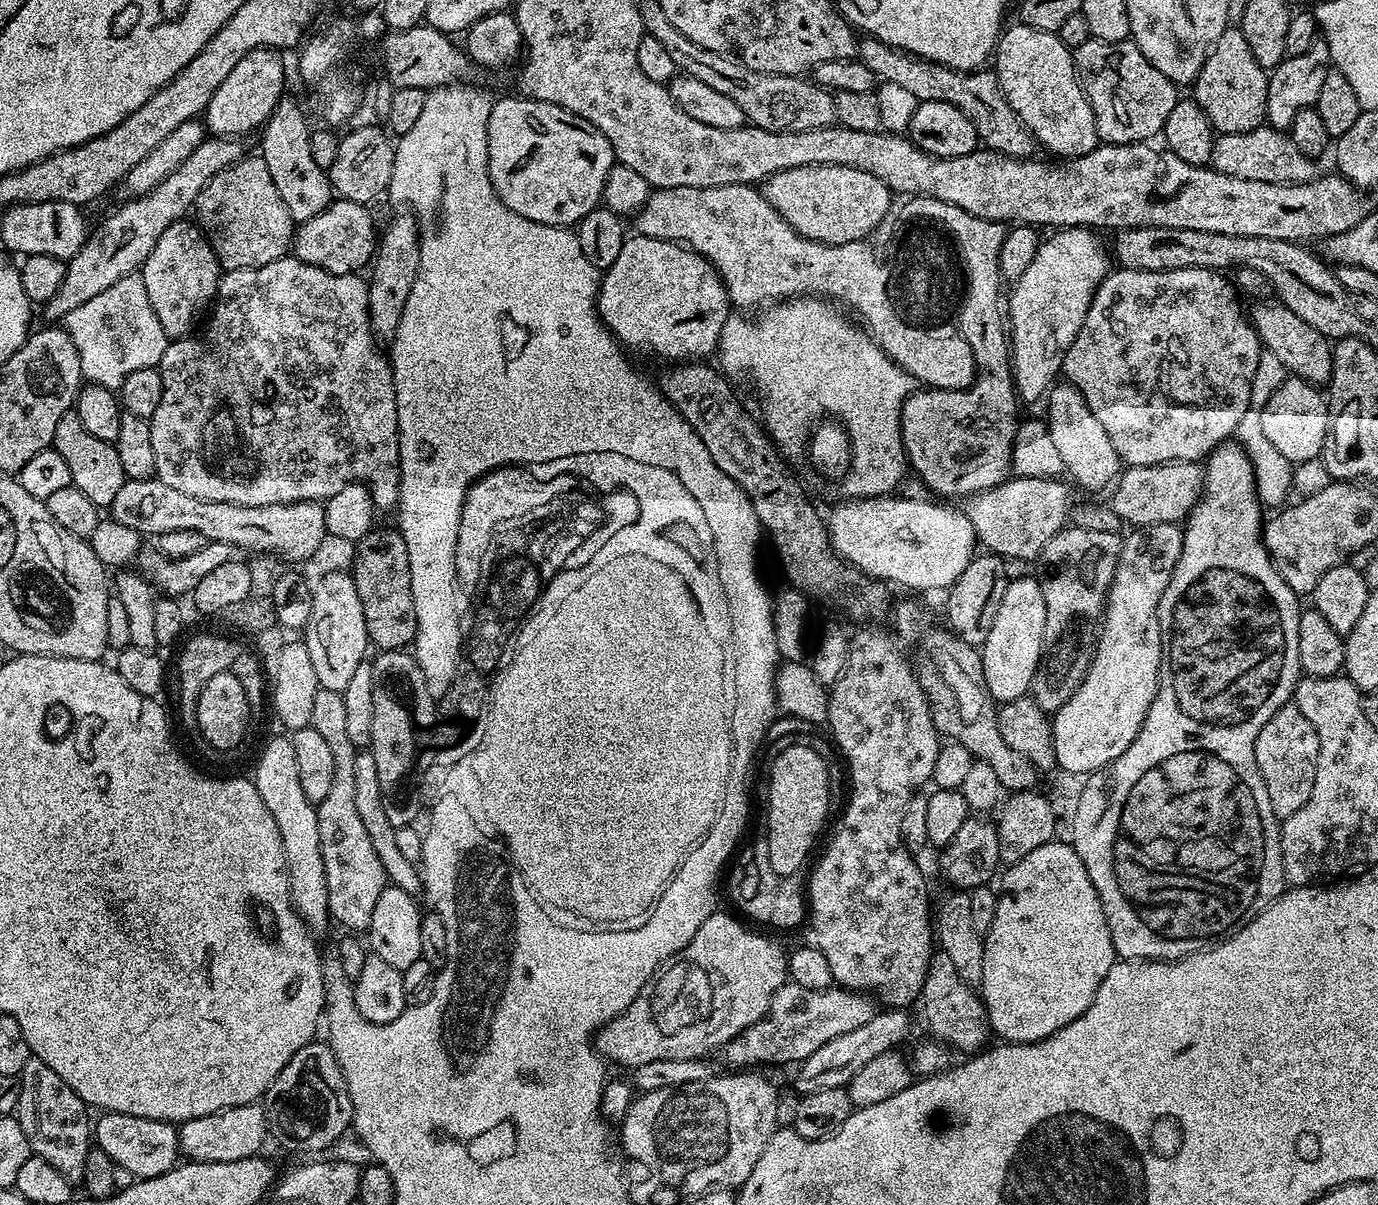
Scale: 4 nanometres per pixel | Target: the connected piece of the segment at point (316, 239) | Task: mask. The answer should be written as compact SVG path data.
M333 199L322 214L316 214L295 229L291 251L297 260L318 266L330 274L363 273L371 265L378 247L378 224L376 228L368 211L367 204Z

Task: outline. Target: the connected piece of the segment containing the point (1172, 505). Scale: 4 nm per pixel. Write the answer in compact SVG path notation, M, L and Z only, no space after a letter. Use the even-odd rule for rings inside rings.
M1175 460L1172 464L1128 466L1111 489L1110 507L1125 525L1145 528L1151 524L1175 524L1187 520L1204 491L1204 470L1199 463Z

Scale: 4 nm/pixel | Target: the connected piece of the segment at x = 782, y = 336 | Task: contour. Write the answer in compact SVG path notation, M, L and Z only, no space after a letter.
M805 294L795 298L785 298L773 303L771 306L765 307L763 311L759 313L759 315L761 314L760 321L747 320L747 318L744 317L747 315L744 314L729 315L728 321L722 326L722 334L720 335L720 343L718 345L718 357L720 356L720 363L718 364L724 376L728 378L735 378L734 376L749 376L749 378L756 383L756 392L760 395L760 408L764 411L764 418L762 417L763 427L781 449L803 449L810 436L808 423L816 419L816 421L819 421L821 419L821 417L819 418L820 412L825 412L825 414L828 415L825 417L835 418L839 421L846 429L846 437L852 455L850 467L842 477L842 483L844 483L843 495L857 500L865 500L867 496L886 496L897 491L895 488L904 480L904 471L907 473L910 468L908 455L904 453L904 443L902 442L902 434L900 433L900 411L906 402L906 398L911 396L914 391L914 381L912 375L898 367L898 365L880 349L879 344L872 339L871 335L869 335L859 323L856 323L856 325L851 324L848 320L843 320L843 318L840 317L839 310L835 307L839 308L835 303L829 302L827 299L817 298L812 294Z

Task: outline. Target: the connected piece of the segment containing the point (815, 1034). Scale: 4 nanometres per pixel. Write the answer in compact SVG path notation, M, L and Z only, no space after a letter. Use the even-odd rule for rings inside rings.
M786 982L774 994L768 1015L724 1045L722 1055L725 1062L733 1064L731 1067L736 1070L751 1069L751 1064L792 1064L795 1060L808 1062L818 1046L826 1046L830 1038L838 1038L838 1034L847 1034L849 1030L870 1022L877 1011L877 1005L862 992L839 986L806 990L806 986Z

